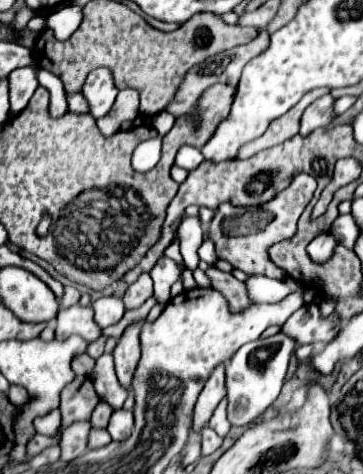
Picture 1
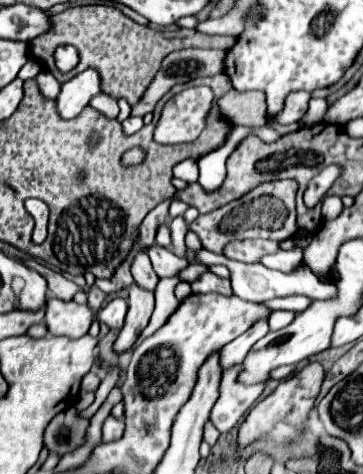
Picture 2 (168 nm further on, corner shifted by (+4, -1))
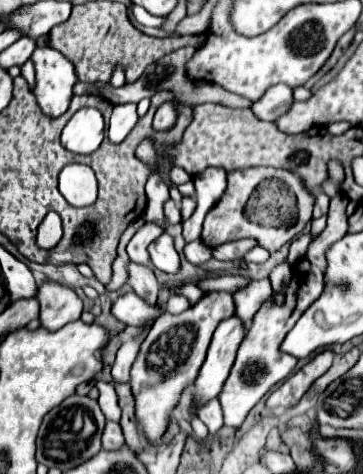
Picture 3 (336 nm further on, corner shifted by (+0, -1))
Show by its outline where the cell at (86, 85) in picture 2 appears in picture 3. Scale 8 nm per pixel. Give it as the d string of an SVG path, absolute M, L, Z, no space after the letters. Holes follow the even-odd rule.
M38 46L34 50L36 90L34 96L46 116L58 118L70 108L74 84L78 82L74 64L58 50Z

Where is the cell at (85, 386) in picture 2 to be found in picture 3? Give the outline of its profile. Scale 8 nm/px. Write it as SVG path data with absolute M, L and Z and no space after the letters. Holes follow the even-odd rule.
M97 381L96 387L99 391L98 404L106 420L119 422L122 411L114 386L112 383Z

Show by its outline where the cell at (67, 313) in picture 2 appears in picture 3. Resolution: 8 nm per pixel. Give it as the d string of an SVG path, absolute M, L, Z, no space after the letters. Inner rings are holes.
M44 282L36 294L40 302L40 322L46 330L60 330L68 322L76 322L82 316L82 300L76 292L58 282Z

